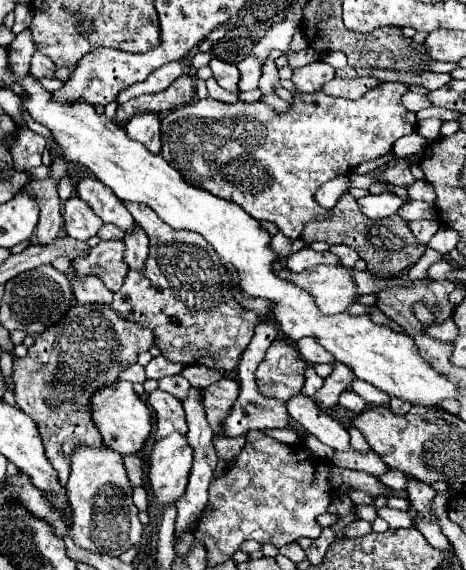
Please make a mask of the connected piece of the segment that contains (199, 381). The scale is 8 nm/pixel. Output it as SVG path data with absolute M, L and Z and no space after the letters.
M188 365L188 367L182 369L180 375L186 377L192 387L204 389L204 387L212 385L214 381L218 381L224 373L218 373L216 369L210 369L210 367L204 367L204 365Z

